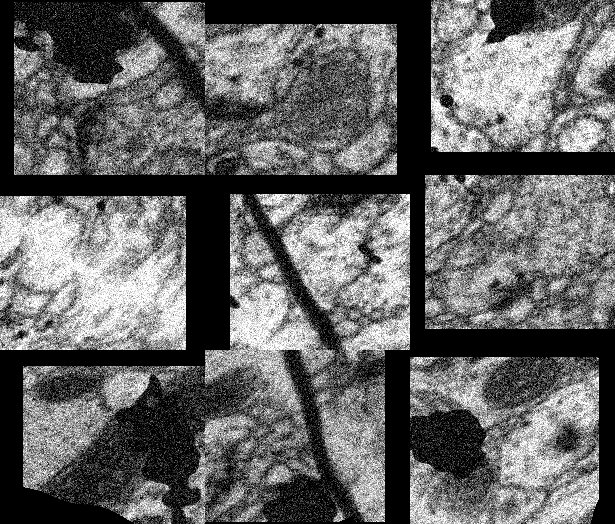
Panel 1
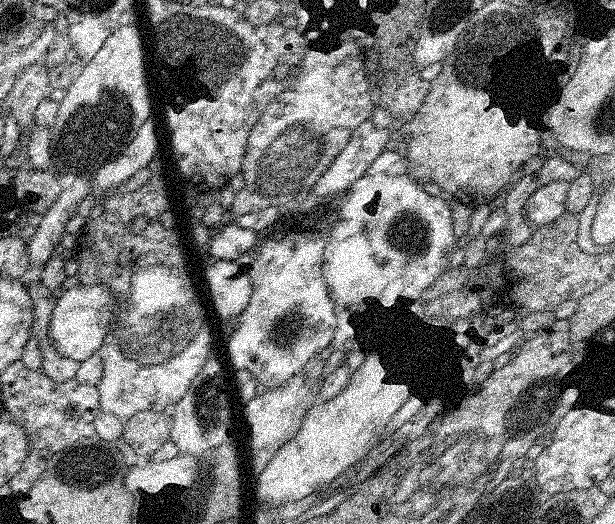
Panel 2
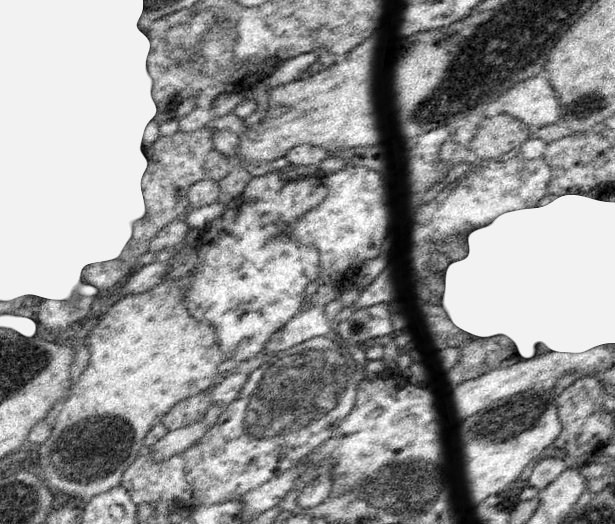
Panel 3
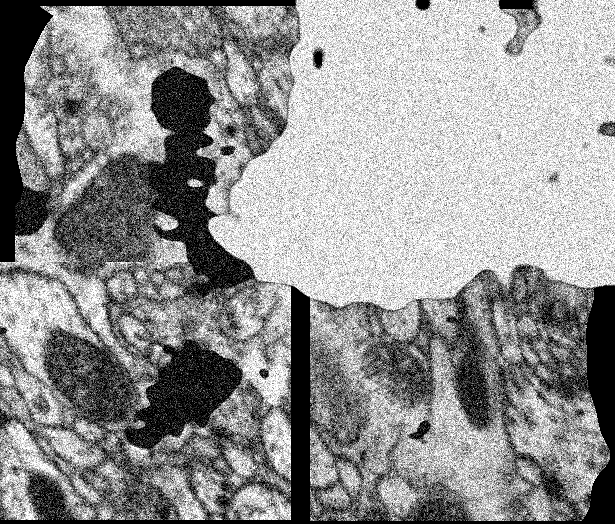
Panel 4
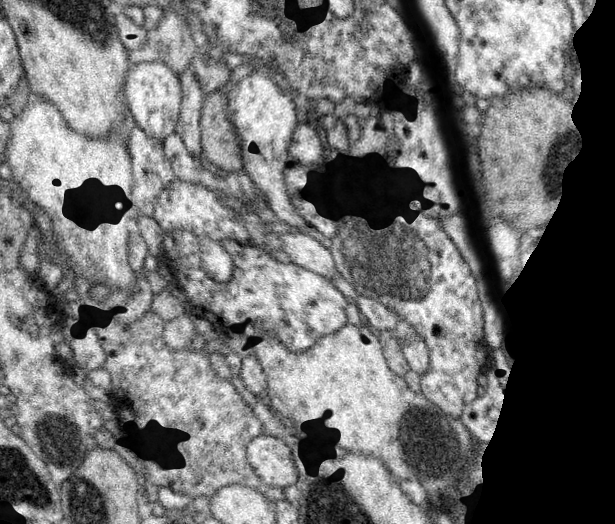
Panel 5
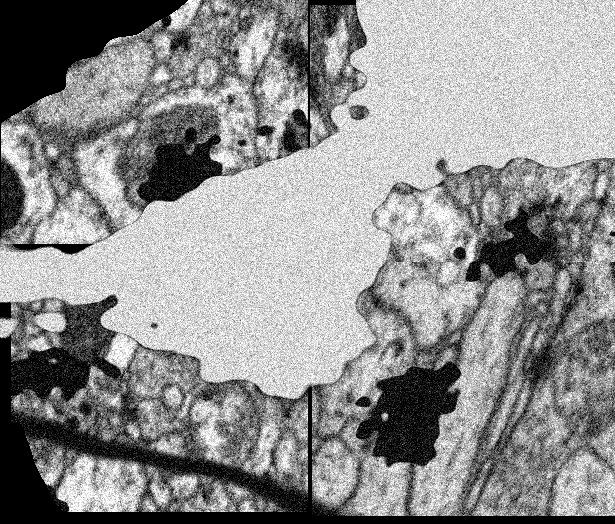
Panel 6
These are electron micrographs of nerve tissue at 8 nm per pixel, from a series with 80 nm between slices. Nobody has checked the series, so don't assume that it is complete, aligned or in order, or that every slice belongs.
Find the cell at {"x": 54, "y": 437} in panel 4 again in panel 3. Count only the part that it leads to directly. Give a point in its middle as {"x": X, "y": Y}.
{"x": 555, "y": 498}

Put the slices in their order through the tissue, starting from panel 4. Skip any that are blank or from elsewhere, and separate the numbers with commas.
4, 2, 6, 1, 3, 5

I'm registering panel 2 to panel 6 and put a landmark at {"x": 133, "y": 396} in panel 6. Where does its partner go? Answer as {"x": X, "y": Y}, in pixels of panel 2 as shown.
{"x": 89, "y": 231}

